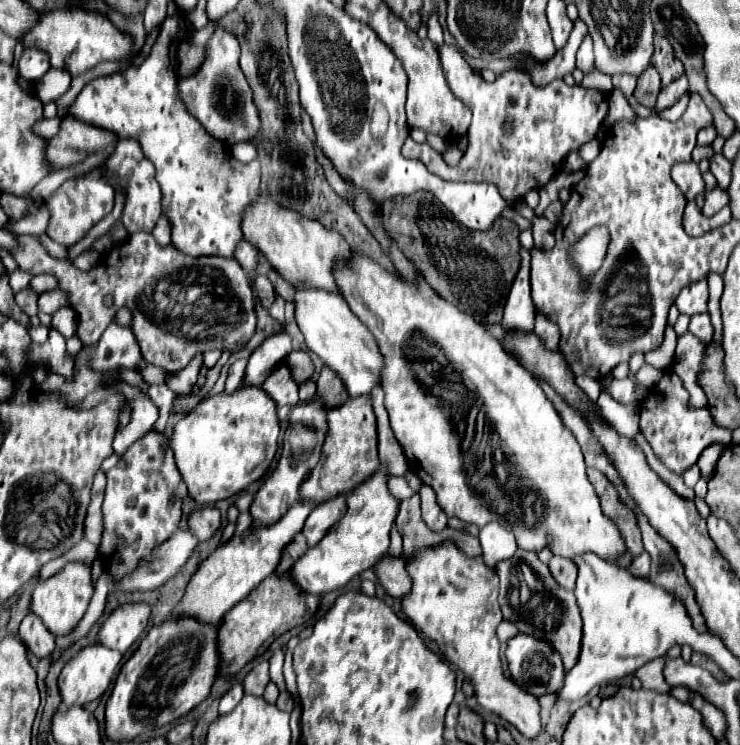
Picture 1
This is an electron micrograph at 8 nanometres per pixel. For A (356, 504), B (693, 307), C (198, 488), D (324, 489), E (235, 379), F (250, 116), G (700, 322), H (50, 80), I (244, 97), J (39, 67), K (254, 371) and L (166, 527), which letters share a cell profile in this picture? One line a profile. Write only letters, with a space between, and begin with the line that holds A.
A
B
C
D
E
F I
G
H
J
K
L

